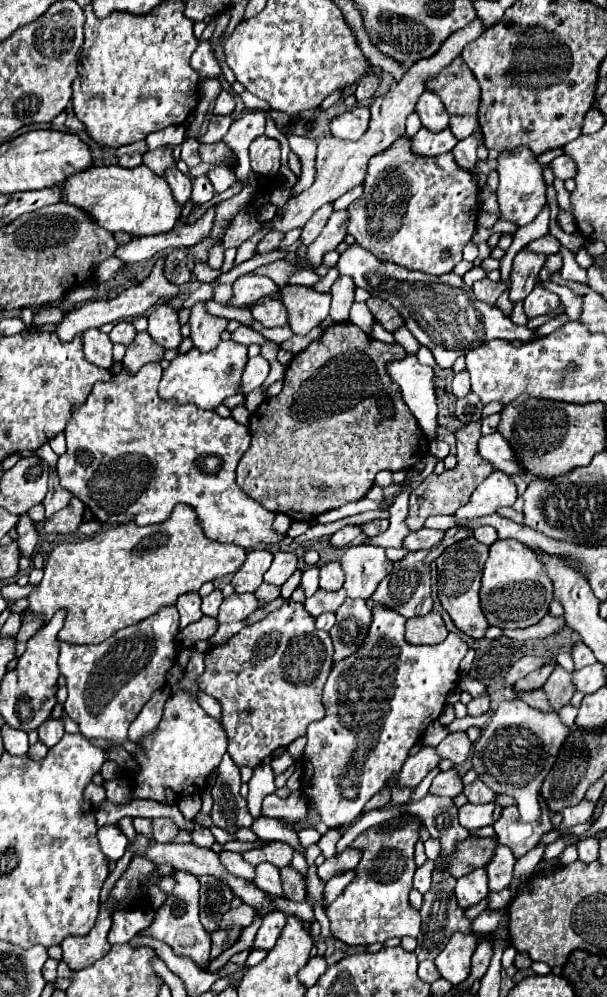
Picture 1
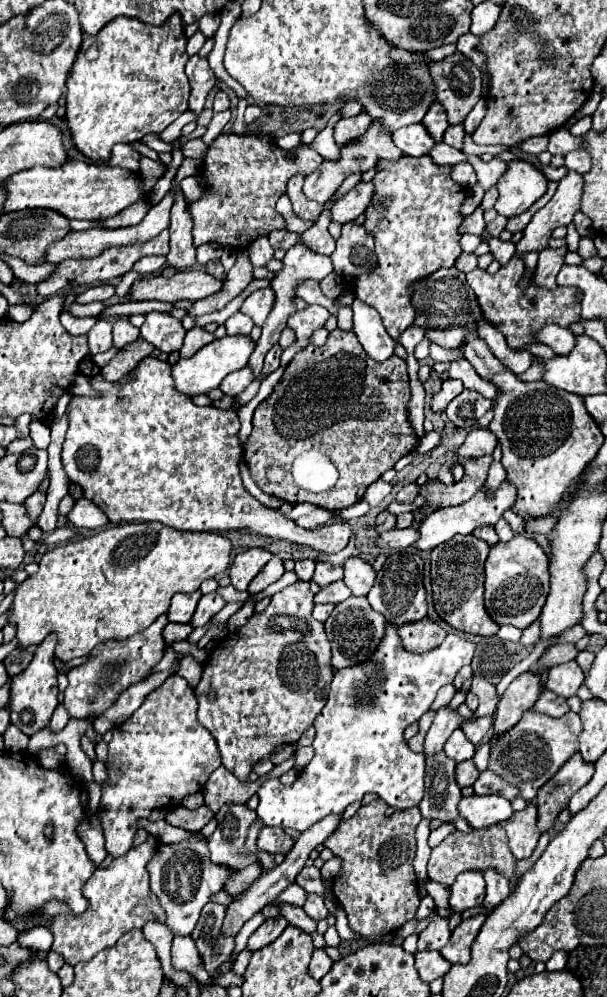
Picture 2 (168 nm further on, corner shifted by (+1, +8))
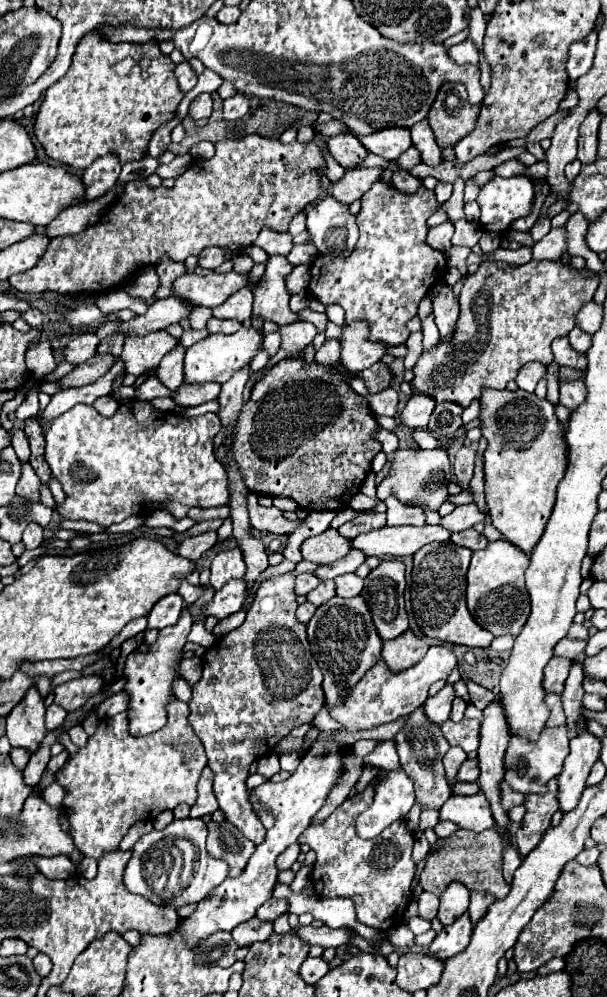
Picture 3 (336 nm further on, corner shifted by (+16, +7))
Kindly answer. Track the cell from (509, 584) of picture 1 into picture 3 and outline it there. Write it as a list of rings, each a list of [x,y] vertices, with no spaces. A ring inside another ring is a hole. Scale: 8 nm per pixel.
[[[504,539],[488,543],[486,549],[474,551],[472,555],[468,575],[466,575],[468,609],[474,621],[486,631],[490,631],[494,637],[500,637],[500,635],[516,637],[524,627],[524,621],[528,619],[530,597],[524,585],[524,571],[528,569],[528,563],[530,563],[530,557]]]

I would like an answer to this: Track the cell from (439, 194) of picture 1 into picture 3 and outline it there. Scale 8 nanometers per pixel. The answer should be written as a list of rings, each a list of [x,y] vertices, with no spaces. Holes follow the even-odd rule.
[[[376,181],[376,185],[372,185],[364,193],[362,209],[356,215],[360,237],[354,251],[348,257],[334,257],[334,259],[316,255],[310,267],[312,281],[310,281],[308,293],[324,305],[340,305],[346,313],[346,325],[356,319],[366,321],[370,327],[370,333],[368,333],[370,341],[380,341],[386,345],[402,345],[410,333],[406,327],[406,321],[418,313],[420,299],[426,297],[432,285],[444,279],[444,273],[446,273],[446,255],[432,249],[426,243],[426,233],[428,233],[426,219],[436,211],[436,207],[438,207],[438,201],[434,197],[434,191],[430,189],[420,187],[418,193],[406,195],[406,193],[400,193],[394,185]]]

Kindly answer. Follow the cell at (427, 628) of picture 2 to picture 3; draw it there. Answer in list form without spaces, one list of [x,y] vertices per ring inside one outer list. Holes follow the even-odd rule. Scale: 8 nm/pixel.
[[[406,631],[398,639],[384,641],[382,659],[392,671],[404,671],[416,665],[428,651],[428,643],[418,639],[412,631]]]

